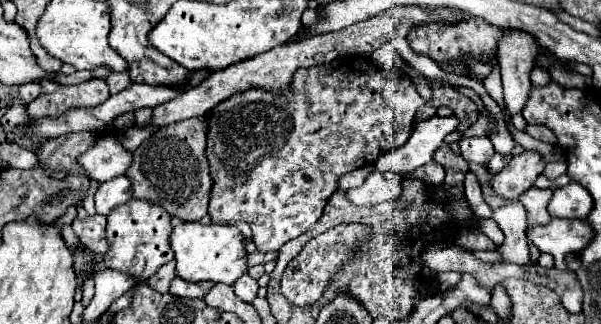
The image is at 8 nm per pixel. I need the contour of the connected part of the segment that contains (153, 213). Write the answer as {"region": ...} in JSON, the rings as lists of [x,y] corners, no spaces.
{"region":[[[130,198],[128,202],[116,206],[108,216],[106,236],[110,250],[104,256],[106,268],[136,274],[140,280],[148,280],[160,266],[174,258],[170,248],[170,234],[172,234],[172,216],[154,202]]]}

